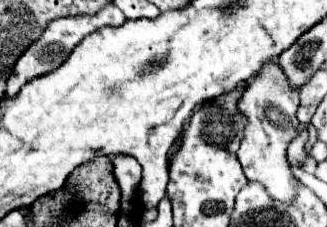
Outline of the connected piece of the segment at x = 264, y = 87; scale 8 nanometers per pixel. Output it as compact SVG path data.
M266 60L262 64L262 70L246 84L240 100L236 102L238 112L246 118L244 138L238 150L238 160L244 168L244 174L248 180L262 182L266 190L270 190L270 196L282 202L290 202L298 186L298 180L292 176L286 160L286 146L298 134L300 126L296 118L298 106L298 88L290 86L286 74L274 60Z

